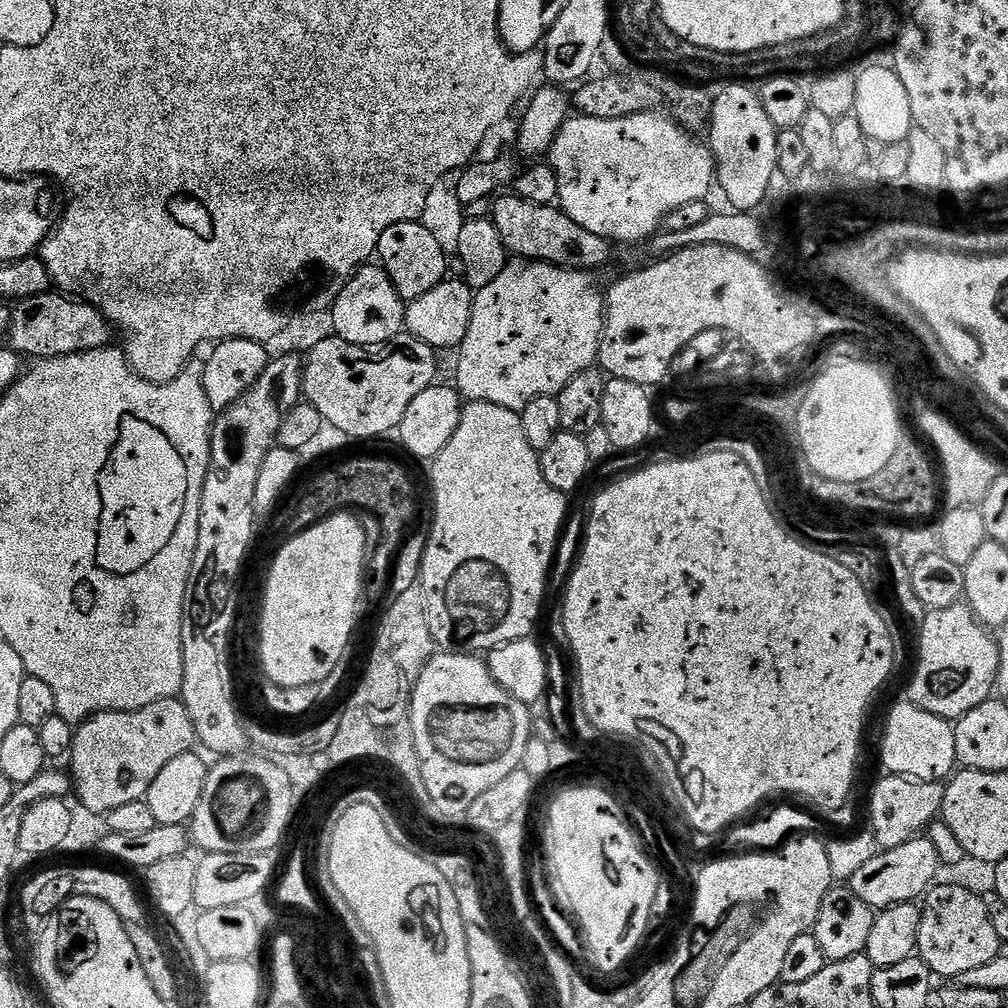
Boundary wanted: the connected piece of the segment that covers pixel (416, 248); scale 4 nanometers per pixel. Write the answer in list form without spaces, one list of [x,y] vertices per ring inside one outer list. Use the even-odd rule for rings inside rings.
[[[414,220],[390,226],[390,230],[386,230],[378,242],[376,256],[384,273],[390,278],[394,290],[398,290],[400,299],[405,302],[422,298],[422,294],[434,290],[434,286],[438,286],[450,276],[448,272],[450,256],[438,246],[437,239],[426,230],[426,226]]]

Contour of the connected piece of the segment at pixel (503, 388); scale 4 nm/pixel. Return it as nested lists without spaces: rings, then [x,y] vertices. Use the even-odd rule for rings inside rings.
[[[516,258],[506,265],[502,270],[502,274],[498,274],[498,278],[494,278],[494,282],[490,282],[490,286],[479,289],[475,293],[472,302],[470,330],[459,346],[458,355],[460,357],[456,360],[454,387],[461,397],[468,402],[477,400],[478,402],[490,402],[494,406],[506,406],[506,410],[514,410],[520,413],[526,405],[534,402],[534,398],[539,396],[559,396],[563,388],[570,382],[570,378],[589,371],[597,363],[600,355],[600,339],[604,337],[604,317],[606,315],[605,293],[596,289],[596,280],[592,276],[595,275],[588,270],[559,268],[556,264],[543,264],[541,260],[521,260]]]

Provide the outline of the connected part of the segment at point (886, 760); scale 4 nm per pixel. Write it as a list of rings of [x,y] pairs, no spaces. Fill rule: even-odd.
[[[911,702],[903,703],[894,705],[888,712],[888,725],[884,728],[884,741],[880,744],[883,771],[894,776],[907,776],[909,780],[947,781],[958,768],[953,721],[943,720]]]

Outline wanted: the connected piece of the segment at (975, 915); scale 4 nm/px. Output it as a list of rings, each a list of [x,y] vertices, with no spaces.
[[[940,884],[927,893],[922,904],[921,924],[916,946],[918,955],[928,963],[933,974],[937,977],[948,976],[944,978],[955,978],[958,974],[966,974],[966,970],[986,966],[986,962],[990,962],[1002,952],[1002,941],[993,934],[988,918],[988,907],[984,904],[983,896],[974,894],[970,890],[962,890],[962,886],[953,884]]]

